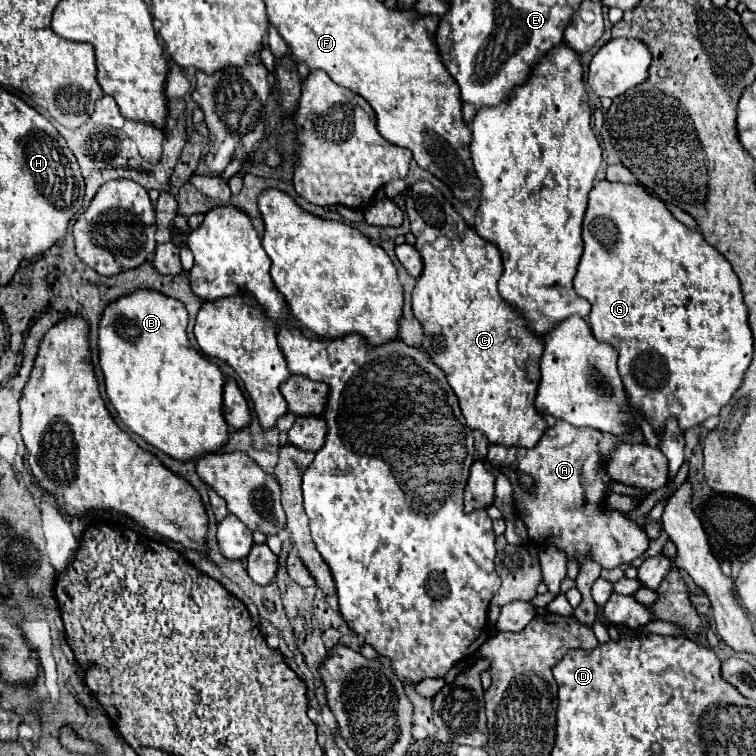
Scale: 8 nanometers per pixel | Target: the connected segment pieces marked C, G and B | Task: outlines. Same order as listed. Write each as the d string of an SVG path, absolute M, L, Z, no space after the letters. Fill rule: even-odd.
M428 180L414 182L404 194L404 212L410 220L410 232L416 236L416 248L422 256L424 270L412 292L412 310L424 328L424 350L430 352L434 364L444 370L448 384L458 396L462 416L470 428L482 430L492 444L502 444L506 448L534 448L540 436L546 430L544 420L534 408L534 398L540 384L540 358L544 352L544 344L538 336L526 330L526 322L518 318L514 310L510 310L498 294L498 280L502 276L502 260L496 244L484 240L470 228L464 218L454 210L454 206L444 198L440 190L436 190ZM436 238L450 238L450 246L446 250L436 250Z
M608 180L596 182L588 194L588 208L586 208L586 216L584 216L582 238L584 238L584 254L578 264L578 272L574 276L574 290L578 296L586 298L592 304L588 324L594 332L594 338L600 342L608 342L610 346L614 346L618 350L618 372L622 376L624 392L628 396L630 406L640 416L644 416L656 432L664 432L668 418L674 418L678 422L680 430L686 430L686 428L702 424L710 416L718 416L720 408L724 404L728 404L728 400L736 392L738 384L742 382L746 368L750 366L752 342L754 342L750 326L748 326L748 310L746 310L746 304L742 298L740 280L734 274L728 260L718 250L714 250L710 244L706 244L702 234L698 234L698 232L690 230L688 226L684 226L682 222L678 222L674 218L674 214L668 210L668 206L660 198L652 196L640 184L620 184L620 182L608 182Z
M138 288L136 292L124 294L106 304L98 324L100 370L104 374L106 394L120 420L130 432L142 436L148 444L178 460L218 450L228 442L228 424L222 416L224 376L216 364L190 346L186 326L186 308L178 300L162 296L162 292L152 288Z

